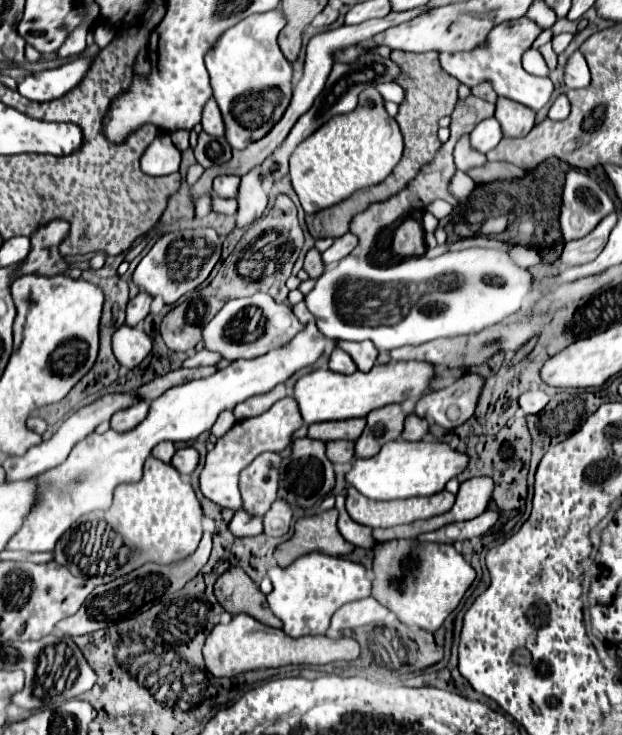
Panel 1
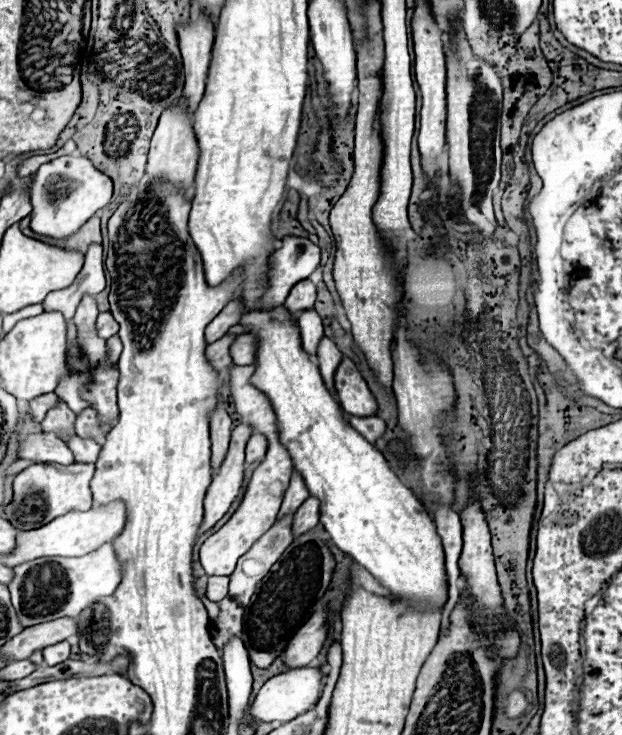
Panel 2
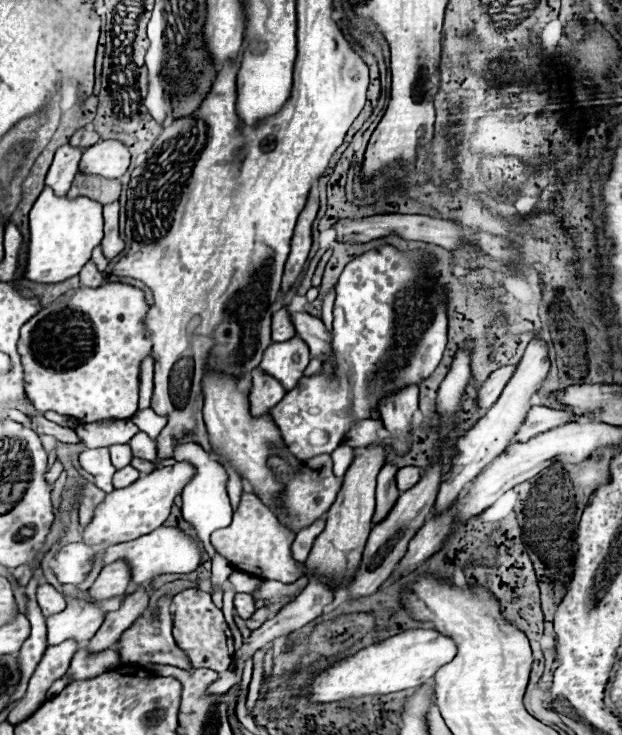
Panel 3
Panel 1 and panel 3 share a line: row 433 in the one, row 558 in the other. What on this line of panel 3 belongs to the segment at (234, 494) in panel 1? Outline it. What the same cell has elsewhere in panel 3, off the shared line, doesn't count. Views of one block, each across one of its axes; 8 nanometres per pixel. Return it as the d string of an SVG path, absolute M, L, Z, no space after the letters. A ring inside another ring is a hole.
M244 490L242 494L240 508L234 512L232 524L224 530L212 532L210 536L216 552L220 552L226 560L230 560L230 564L236 570L254 574L258 578L276 580L282 584L294 584L302 576L300 562L292 558L294 538L296 534L292 534L288 528L282 528L276 514L248 490Z

